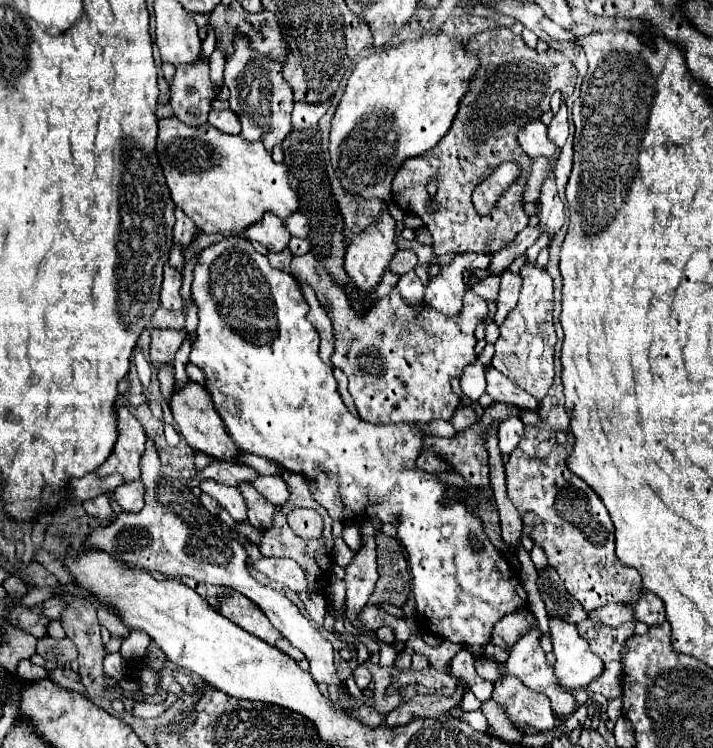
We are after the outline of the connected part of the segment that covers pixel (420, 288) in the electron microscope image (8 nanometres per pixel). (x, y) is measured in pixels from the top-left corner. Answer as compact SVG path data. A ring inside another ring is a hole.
M408 271L408 273L400 275L396 287L398 287L398 291L400 291L408 301L412 301L412 303L422 301L422 297L424 297L424 285L422 285L420 277L418 277L414 271Z

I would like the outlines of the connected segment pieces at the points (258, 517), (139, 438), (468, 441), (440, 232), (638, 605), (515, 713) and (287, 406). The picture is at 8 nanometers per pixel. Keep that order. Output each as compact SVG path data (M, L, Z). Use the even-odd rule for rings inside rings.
M240 483L238 485L246 503L248 503L248 521L260 529L260 531L266 531L272 527L272 519L274 519L274 513L276 513L276 507L272 503L268 503L254 487L250 487L248 483Z
M118 399L116 411L118 411L118 441L112 455L96 471L96 475L104 477L120 473L124 481L136 481L140 479L140 455L144 453L146 433L140 421L128 411L124 399Z
M494 403L492 407L488 407L484 411L484 419L480 419L480 423L476 427L470 427L462 433L458 433L452 439L444 439L444 437L426 437L424 439L424 447L432 447L436 451L440 451L446 461L474 487L474 489L490 489L490 477L488 477L488 453L484 449L484 433L488 429L488 425L492 421L502 421L504 417L518 417L520 413L514 407L504 407L504 403Z
M508 27L488 29L470 39L472 51L476 39L476 55L484 55L480 57L482 67L474 75L472 87L460 103L460 111L448 135L444 135L444 139L432 151L406 159L392 181L392 201L398 203L400 209L412 211L424 219L426 229L434 237L436 255L468 251L492 255L508 245L512 237L528 225L528 215L522 209L522 191L530 171L530 157L520 151L516 131L520 131L524 123L530 123L532 119L538 119L542 113L550 111L550 99L560 87L574 87L576 83L576 67L572 67L572 63L560 51L548 49L546 53L536 53ZM506 161L520 163L520 169L524 169L520 173L520 181L514 181L502 193L498 203L492 207L492 217L478 215L470 199L474 187ZM430 181L438 181L438 211L434 215L426 211L426 185Z
M642 591L640 599L632 605L632 609L634 609L634 617L632 617L634 621L646 625L660 625L666 621L662 599L650 591Z
M504 675L494 683L492 699L504 705L512 723L526 723L540 731L550 731L556 725L548 697L532 691L514 675Z
M226 237L210 247L206 247L200 257L198 257L198 263L196 263L196 269L194 269L194 283L192 283L192 295L198 303L198 309L200 309L200 323L198 323L198 337L192 345L192 353L190 353L190 363L200 367L206 375L206 391L210 393L214 405L216 405L216 411L220 413L220 417L224 419L226 423L226 429L230 433L230 437L242 447L242 451L246 453L254 453L258 457L264 457L264 459L272 459L276 463L280 463L282 467L286 467L288 471L292 473L300 473L300 475L306 475L306 481L308 481L308 487L312 491L312 497L316 503L320 503L328 515L334 519L334 521L340 521L340 523L348 523L348 521L356 521L356 517L364 515L364 517L378 517L382 523L394 523L398 521L396 525L396 537L400 539L400 543L406 547L406 553L408 553L408 563L410 563L410 575L412 575L412 591L414 591L414 597L416 597L416 609L418 609L418 619L420 619L420 625L424 627L426 633L432 633L440 639L448 639L448 641L454 641L454 643L460 643L460 645L488 645L490 643L490 635L492 635L492 629L494 629L494 623L500 621L504 615L508 613L514 613L516 609L520 609L522 605L526 605L526 591L524 587L520 585L520 579L516 575L516 571L512 571L510 563L502 557L502 553L490 543L490 539L486 537L484 533L484 523L480 519L476 519L472 513L466 511L466 505L450 505L444 501L444 485L438 481L438 475L436 473L428 473L428 471L422 471L416 467L416 459L420 455L420 445L422 445L422 439L424 435L420 433L418 429L418 423L388 423L388 425L372 425L372 423L366 423L362 421L360 417L352 415L348 411L348 407L344 405L340 393L338 393L338 383L332 375L332 367L328 367L320 355L318 355L318 345L320 345L320 337L318 337L318 331L316 327L306 319L306 313L308 313L308 303L304 301L302 297L302 291L296 283L296 279L284 271L278 271L274 269L268 259L264 255L260 255L252 243L248 239L242 239L242 237ZM468 533L474 533L482 543L484 543L484 551L480 553L474 553L470 549L470 541L468 541Z

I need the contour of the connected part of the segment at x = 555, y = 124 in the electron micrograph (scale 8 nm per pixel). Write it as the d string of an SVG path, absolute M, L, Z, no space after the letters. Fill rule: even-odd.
M562 105L560 111L554 115L552 123L548 125L548 139L562 149L566 137L568 137L568 113L566 113L566 105Z

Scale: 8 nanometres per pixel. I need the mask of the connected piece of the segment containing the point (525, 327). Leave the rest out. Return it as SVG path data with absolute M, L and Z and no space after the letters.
M524 265L522 271L522 289L518 305L506 315L504 323L500 325L500 337L494 343L494 357L492 367L506 375L514 385L524 387L536 399L544 399L552 379L554 379L554 345L556 333L552 323L552 309L554 309L554 287L552 277L546 269L536 265Z

